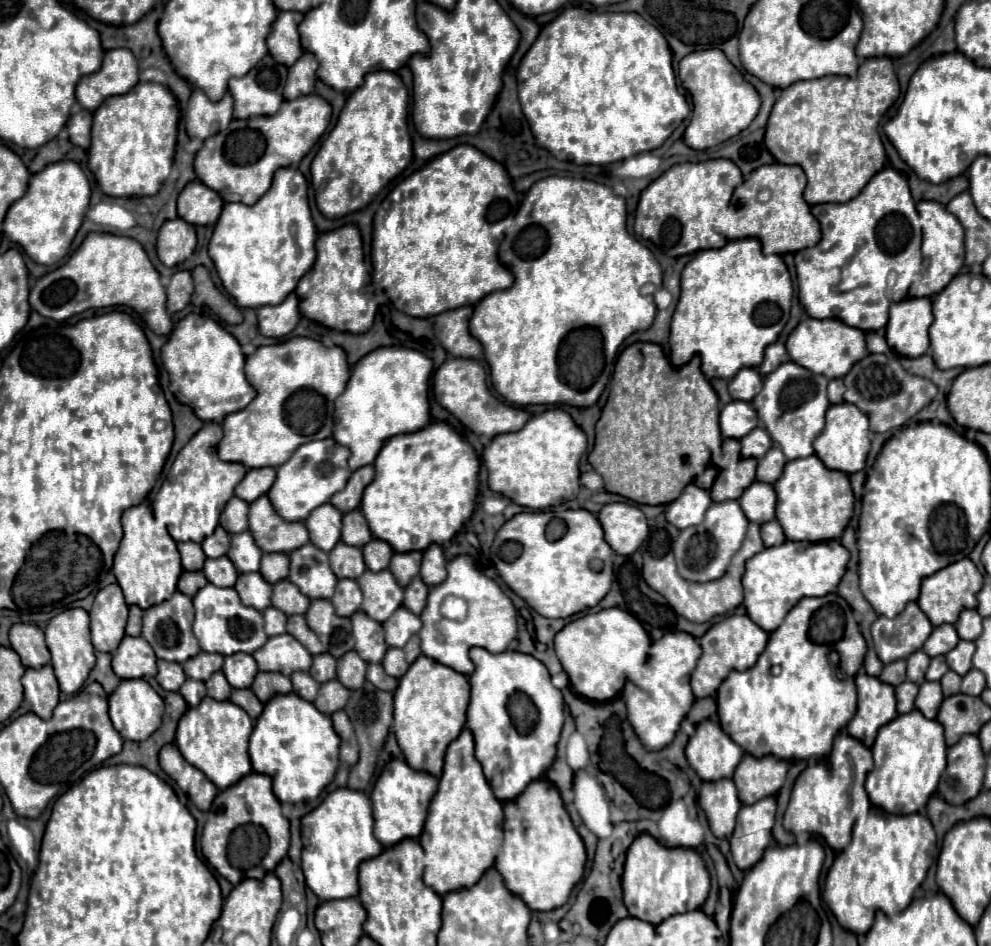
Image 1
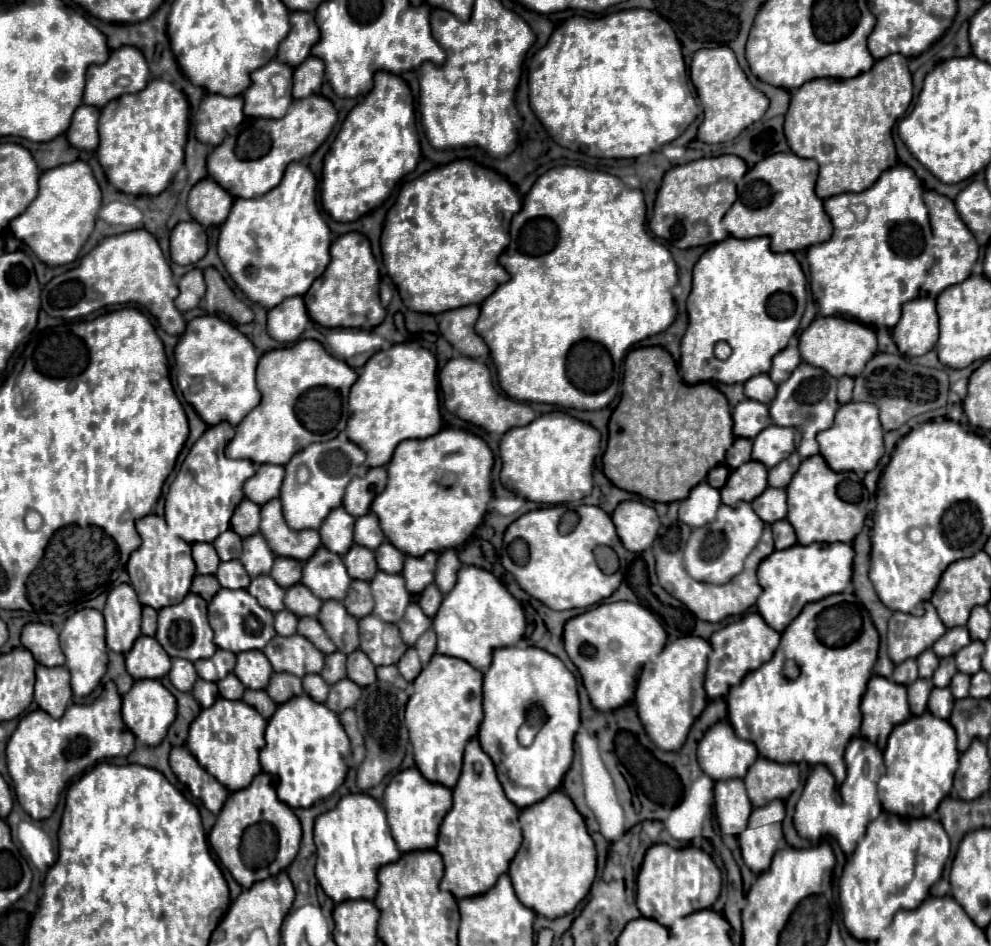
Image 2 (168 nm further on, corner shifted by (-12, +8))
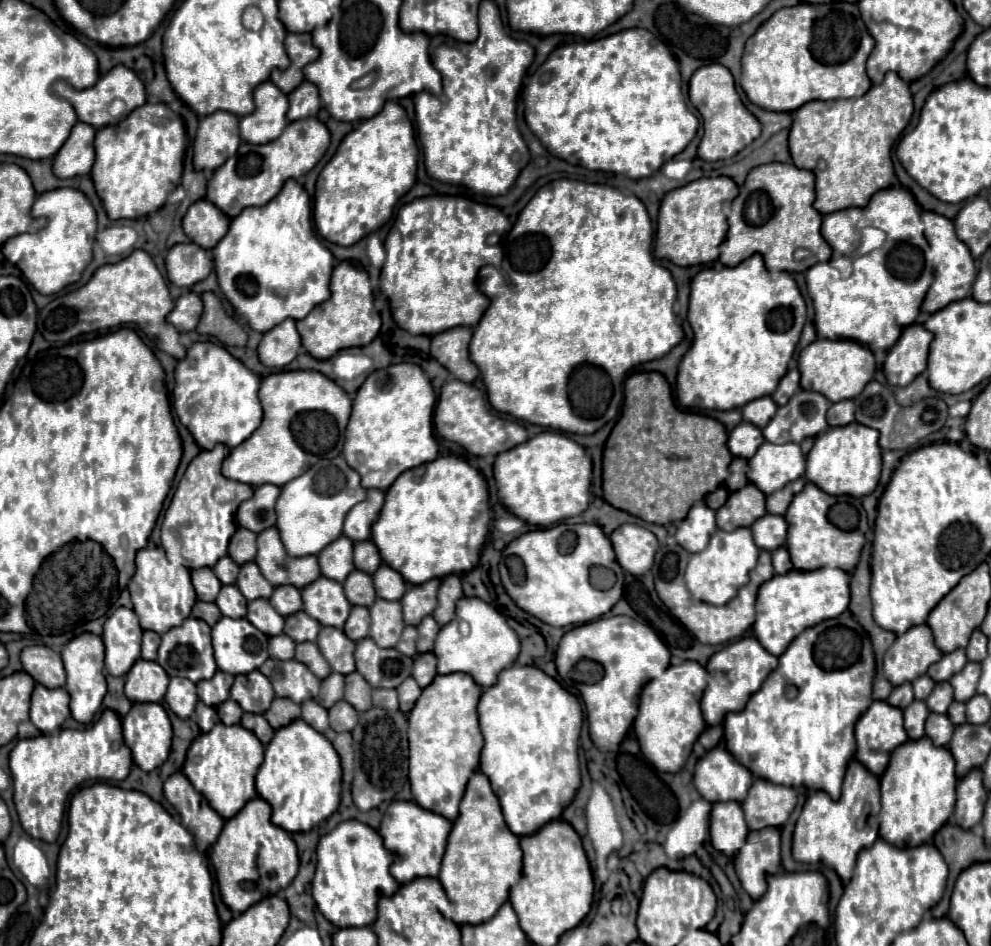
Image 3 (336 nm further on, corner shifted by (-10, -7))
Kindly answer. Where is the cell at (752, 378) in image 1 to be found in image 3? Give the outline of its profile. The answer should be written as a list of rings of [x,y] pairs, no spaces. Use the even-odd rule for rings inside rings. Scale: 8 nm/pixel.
[[[769,395],[753,399],[753,401],[749,401],[747,405],[741,407],[743,419],[753,423],[753,425],[757,425],[759,429],[763,429],[771,421],[775,411],[777,411],[777,405],[775,405],[775,401]]]

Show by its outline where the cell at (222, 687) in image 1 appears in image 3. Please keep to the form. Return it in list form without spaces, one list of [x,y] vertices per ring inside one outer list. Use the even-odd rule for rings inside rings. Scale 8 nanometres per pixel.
[[[227,699],[227,701],[223,701],[223,703],[217,707],[217,713],[219,713],[219,717],[221,717],[223,723],[235,725],[235,723],[239,723],[239,719],[241,719],[241,715],[243,715],[243,709],[241,709],[239,703],[235,703],[233,699]]]

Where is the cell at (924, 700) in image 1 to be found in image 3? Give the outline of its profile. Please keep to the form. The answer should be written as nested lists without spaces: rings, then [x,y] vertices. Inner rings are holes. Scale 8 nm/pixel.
[[[929,713],[927,717],[927,727],[925,727],[925,735],[931,737],[931,741],[939,747],[945,747],[953,735],[953,729],[955,725],[951,723],[951,719],[947,719],[947,715],[935,715],[935,713]]]

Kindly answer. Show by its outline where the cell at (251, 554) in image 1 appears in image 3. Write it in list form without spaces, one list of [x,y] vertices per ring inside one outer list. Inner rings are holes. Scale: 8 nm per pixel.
[[[251,561],[251,563],[243,563],[241,565],[241,571],[239,571],[239,577],[237,577],[237,587],[239,591],[249,599],[269,599],[271,593],[273,593],[273,585],[267,583],[267,579],[263,579],[263,573],[259,571],[257,563]]]

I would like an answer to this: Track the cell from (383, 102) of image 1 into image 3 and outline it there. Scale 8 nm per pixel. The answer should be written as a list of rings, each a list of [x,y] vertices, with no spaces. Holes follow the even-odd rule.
[[[387,101],[379,115],[373,115],[367,121],[361,121],[357,129],[353,129],[339,145],[333,159],[323,167],[317,177],[317,191],[315,191],[315,207],[313,219],[319,235],[337,245],[353,245],[371,231],[379,229],[389,217],[393,215],[393,207],[401,195],[405,195],[417,175],[417,143],[413,125],[405,113],[405,109],[397,101]]]

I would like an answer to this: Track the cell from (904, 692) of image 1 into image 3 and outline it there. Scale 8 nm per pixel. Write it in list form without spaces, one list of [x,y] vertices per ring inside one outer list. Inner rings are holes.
[[[913,701],[911,707],[903,709],[905,715],[905,731],[909,739],[921,739],[925,735],[925,719],[929,715],[925,701]]]

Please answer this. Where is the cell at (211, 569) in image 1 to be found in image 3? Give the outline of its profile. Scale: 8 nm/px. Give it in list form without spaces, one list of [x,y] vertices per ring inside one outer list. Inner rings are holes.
[[[223,585],[215,603],[225,617],[239,619],[239,617],[245,617],[245,613],[247,613],[247,599],[243,599],[241,591],[235,585],[231,585],[231,587]]]

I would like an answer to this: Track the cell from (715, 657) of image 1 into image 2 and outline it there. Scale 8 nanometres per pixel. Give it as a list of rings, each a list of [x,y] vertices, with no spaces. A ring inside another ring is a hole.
[[[757,612],[745,614],[739,622],[733,622],[715,632],[709,640],[713,654],[709,656],[709,666],[705,674],[705,692],[709,700],[725,698],[731,686],[737,686],[751,670],[757,670],[761,664],[765,664],[777,650],[779,638],[781,634],[769,628]]]

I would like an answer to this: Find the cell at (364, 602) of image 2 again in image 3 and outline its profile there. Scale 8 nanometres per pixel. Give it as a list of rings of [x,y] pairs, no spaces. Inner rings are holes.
[[[353,607],[351,615],[343,627],[345,635],[353,641],[359,641],[363,637],[369,635],[369,625],[371,625],[371,617],[369,617],[369,609],[367,607]]]

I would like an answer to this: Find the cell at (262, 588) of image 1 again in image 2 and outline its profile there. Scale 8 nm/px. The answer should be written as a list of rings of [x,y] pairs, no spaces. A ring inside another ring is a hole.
[[[257,576],[251,580],[247,592],[251,596],[257,598],[257,602],[263,608],[269,608],[271,612],[281,612],[283,606],[283,598],[285,598],[285,590],[281,586],[275,584],[275,580],[271,576]]]

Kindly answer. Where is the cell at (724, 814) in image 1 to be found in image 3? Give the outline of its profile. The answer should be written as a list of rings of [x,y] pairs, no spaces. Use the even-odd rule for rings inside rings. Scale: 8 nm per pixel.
[[[715,803],[711,809],[711,843],[717,851],[733,857],[747,839],[749,827],[739,803]]]

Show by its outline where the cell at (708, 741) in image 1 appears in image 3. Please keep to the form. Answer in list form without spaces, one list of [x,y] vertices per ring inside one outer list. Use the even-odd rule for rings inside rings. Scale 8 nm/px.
[[[723,745],[707,751],[695,765],[693,783],[703,799],[715,801],[743,801],[753,783],[751,771],[735,763]]]

